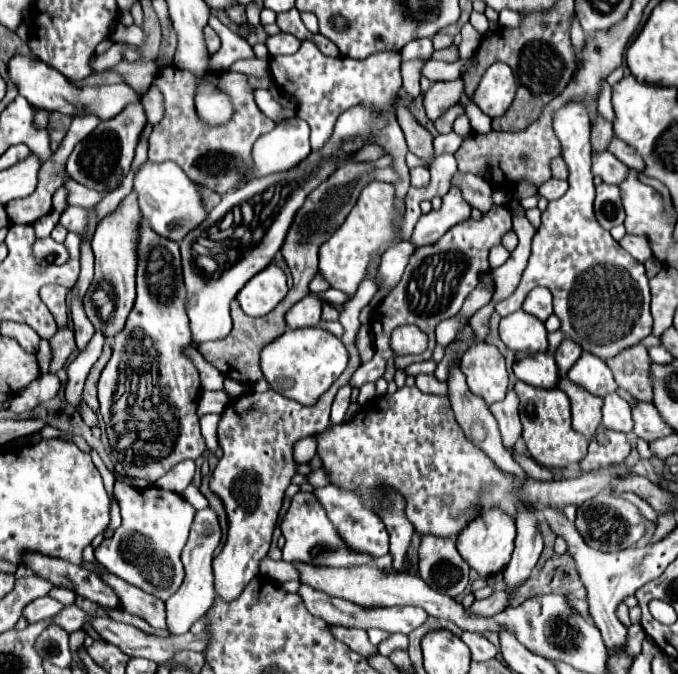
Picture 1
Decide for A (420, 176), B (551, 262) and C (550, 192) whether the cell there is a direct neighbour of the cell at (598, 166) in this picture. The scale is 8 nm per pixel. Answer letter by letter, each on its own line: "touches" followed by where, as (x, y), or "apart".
A: apart
B: touches (590, 165)
C: apart

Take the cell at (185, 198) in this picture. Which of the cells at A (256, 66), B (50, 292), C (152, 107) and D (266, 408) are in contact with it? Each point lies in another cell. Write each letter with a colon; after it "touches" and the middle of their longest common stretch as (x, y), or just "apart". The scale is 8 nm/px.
A: apart
B: apart
C: apart
D: apart

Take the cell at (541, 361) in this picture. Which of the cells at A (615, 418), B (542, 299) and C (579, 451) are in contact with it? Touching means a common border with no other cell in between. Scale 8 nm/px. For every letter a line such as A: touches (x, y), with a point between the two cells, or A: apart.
A: apart
B: apart
C: touches (536, 386)

